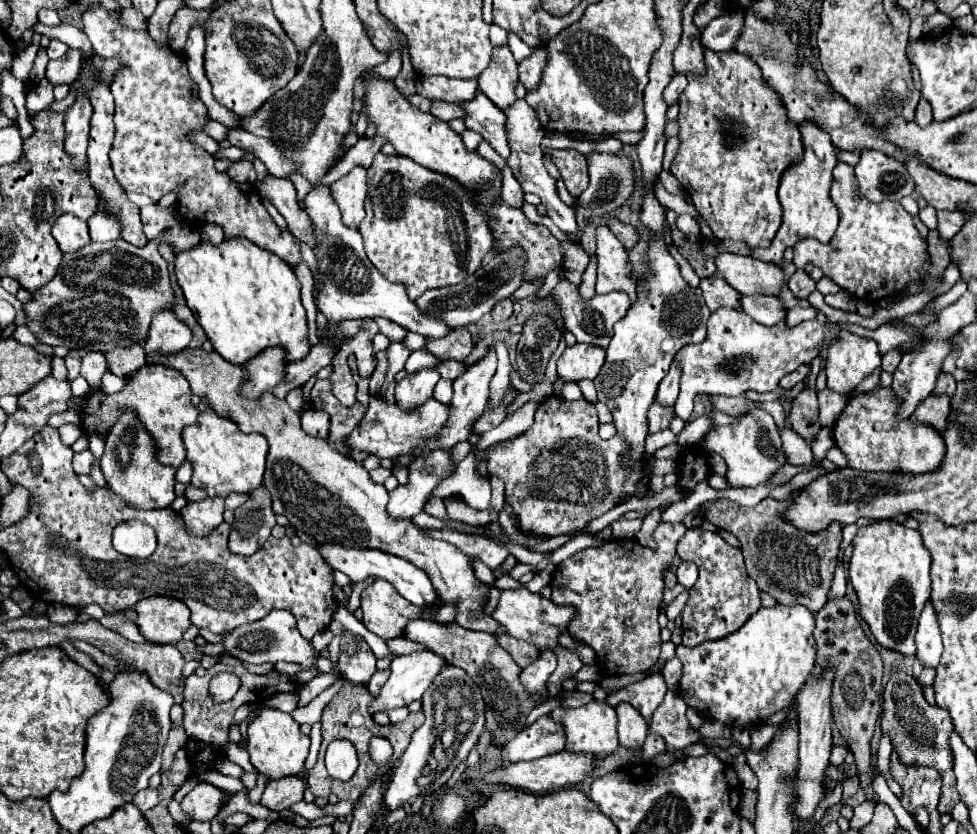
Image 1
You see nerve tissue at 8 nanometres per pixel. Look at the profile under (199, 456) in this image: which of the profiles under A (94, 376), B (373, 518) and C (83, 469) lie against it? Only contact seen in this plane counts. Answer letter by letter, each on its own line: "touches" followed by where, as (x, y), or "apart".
A: apart
B: touches (247, 433)
C: apart

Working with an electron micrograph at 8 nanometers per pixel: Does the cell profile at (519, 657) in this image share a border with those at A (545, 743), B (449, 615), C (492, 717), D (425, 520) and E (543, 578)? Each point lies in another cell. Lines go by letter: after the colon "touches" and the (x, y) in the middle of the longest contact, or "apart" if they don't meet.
A: apart
B: apart
C: touches (508, 653)
D: apart
E: apart

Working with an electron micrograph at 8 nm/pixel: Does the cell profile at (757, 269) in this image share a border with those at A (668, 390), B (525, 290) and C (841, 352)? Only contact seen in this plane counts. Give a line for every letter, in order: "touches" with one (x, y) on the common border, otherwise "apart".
A: apart
B: apart
C: apart

